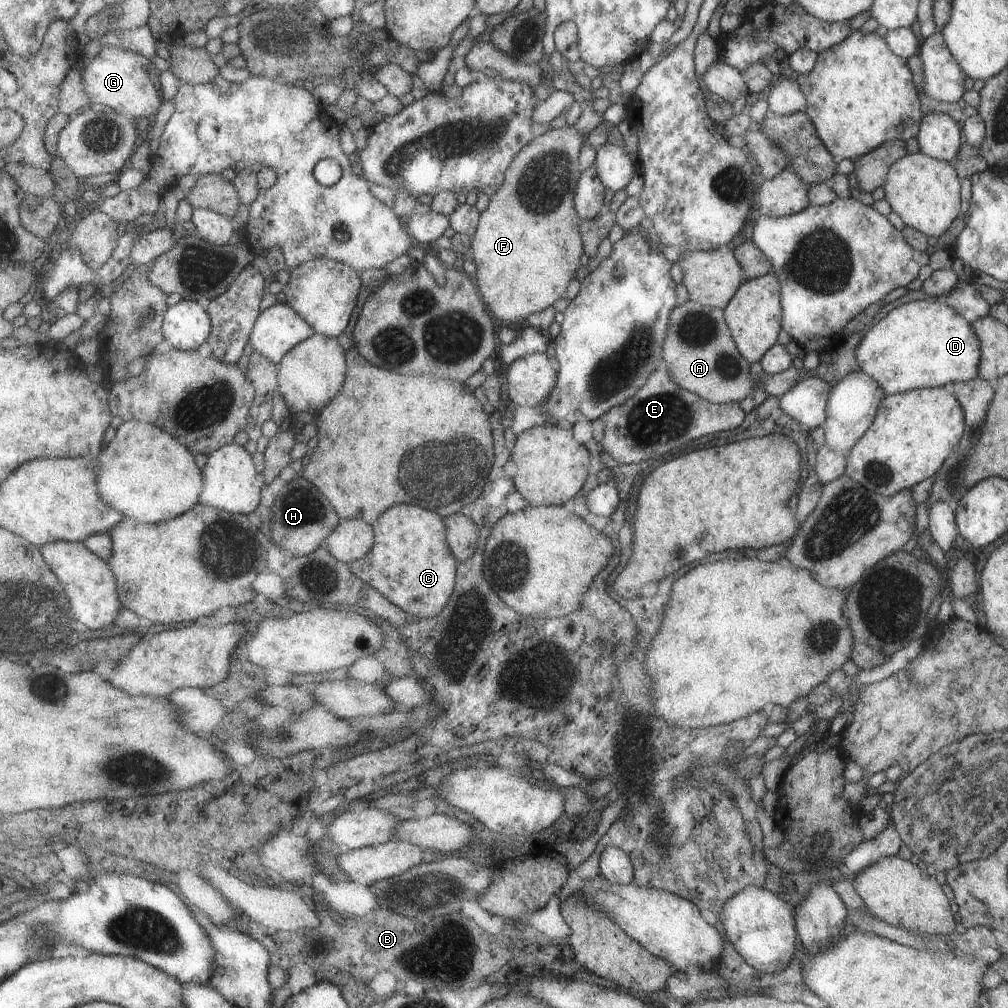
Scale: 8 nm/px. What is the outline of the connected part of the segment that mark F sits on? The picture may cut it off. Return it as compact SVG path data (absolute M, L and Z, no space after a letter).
M567 125L558 129L549 128L542 135L535 137L534 141L515 157L510 169L506 172L503 186L496 190L495 194L493 194L489 200L488 207L481 214L478 231L472 239L475 256L474 262L477 265L477 272L474 278L486 305L489 310L491 310L491 314L505 322L505 324L517 328L521 325L525 325L527 316L531 316L533 312L539 313L541 310L545 310L547 306L555 304L559 298L564 298L565 292L567 292L567 288L569 288L569 284L571 284L571 280L575 278L575 274L577 274L577 270L579 270L582 238L579 238L579 213L577 212L577 208L575 208L575 190L577 189L577 184L579 184L579 150L582 147L583 141L583 136L581 136L579 128L577 126Z

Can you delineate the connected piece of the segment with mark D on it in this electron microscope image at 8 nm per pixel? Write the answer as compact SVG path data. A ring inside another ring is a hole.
M923 299L904 303L872 324L854 350L859 368L883 389L886 395L908 390L942 387L947 382L967 382L978 376L979 339L971 323L945 301Z

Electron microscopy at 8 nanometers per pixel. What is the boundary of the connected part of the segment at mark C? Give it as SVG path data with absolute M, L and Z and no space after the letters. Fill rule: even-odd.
M393 506L386 510L374 524L376 545L365 558L350 563L359 578L375 587L379 592L391 599L392 603L400 606L405 612L421 618L437 616L449 604L451 595L458 583L458 560L451 550L445 516L440 511L434 511L421 506Z

